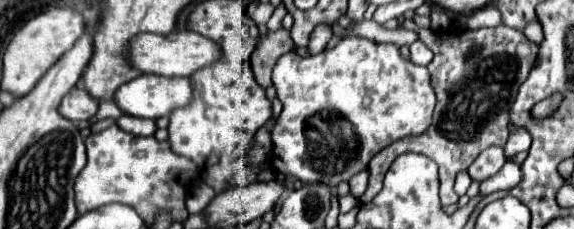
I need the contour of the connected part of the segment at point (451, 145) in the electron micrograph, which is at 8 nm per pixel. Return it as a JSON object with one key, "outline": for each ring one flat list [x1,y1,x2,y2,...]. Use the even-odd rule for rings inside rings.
{"outline":[[411,19,403,21,405,29,413,29,419,33,419,39,429,45,435,53,429,63,431,85,437,95,437,105,433,113,431,127,419,137,405,137,395,141,377,153,369,163,369,187,363,193,361,201,369,203,383,187,383,177,391,167,393,159,403,153,421,153,433,159,439,165,439,197,441,205,457,203,457,193,453,191,455,175,461,169,467,169,473,159,487,147,499,145,503,147,503,89,517,89,521,81,527,77,537,59,537,45,529,41,521,31,509,29,505,25,491,29,475,29,475,31,441,31,435,33,431,29,417,27],[469,79,473,81,469,83],[465,85,465,89,463,89]]}

